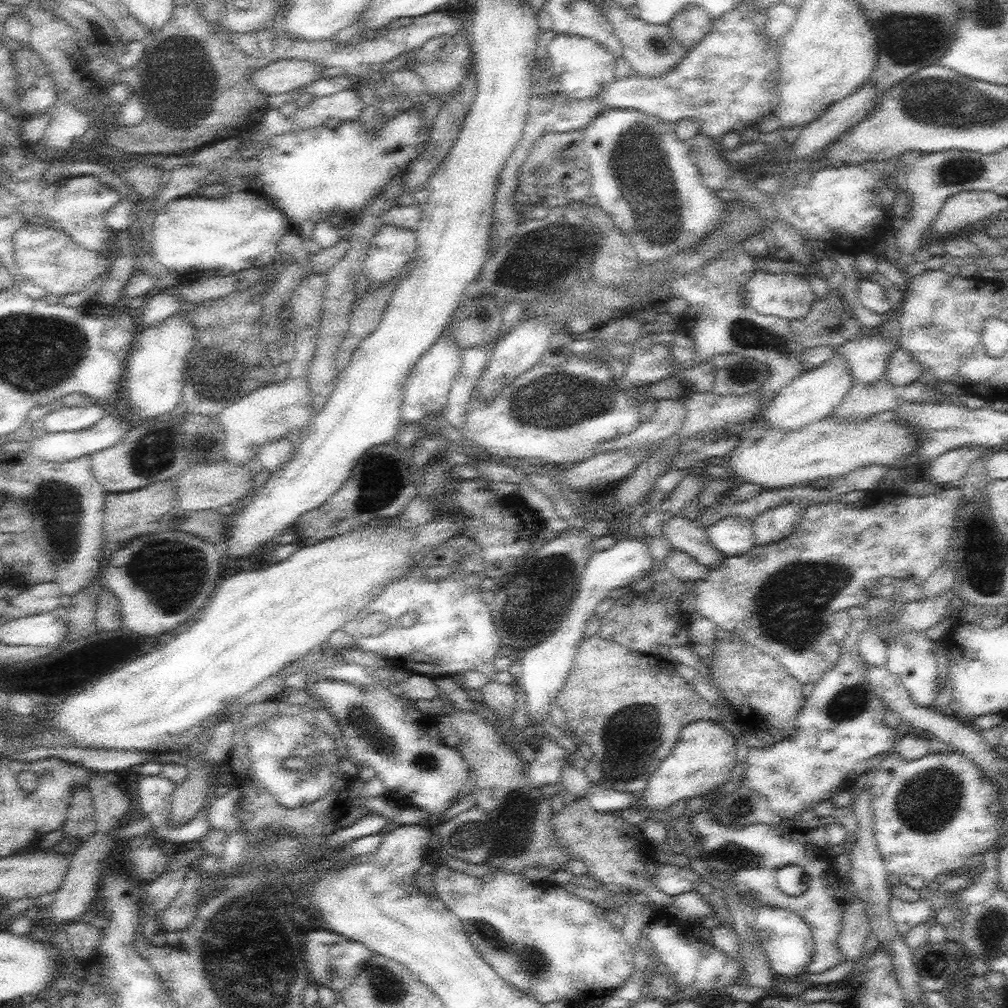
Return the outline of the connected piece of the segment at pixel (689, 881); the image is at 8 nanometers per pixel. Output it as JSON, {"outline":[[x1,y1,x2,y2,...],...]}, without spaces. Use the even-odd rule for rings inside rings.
{"outline":[[676,864,652,865,652,873,654,884,656,884,657,888,665,892,668,896,674,897,697,889,702,879,692,868,680,868,680,866,676,866]]}

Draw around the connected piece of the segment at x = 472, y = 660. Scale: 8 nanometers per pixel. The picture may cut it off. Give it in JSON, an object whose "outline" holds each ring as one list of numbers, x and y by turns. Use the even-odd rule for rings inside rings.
{"outline":[[468,533,448,539,415,562,401,578,391,582,382,594,370,601,368,610,362,610,342,629,353,636,358,646,362,646,364,650,380,652,392,662,398,660,399,668,408,670,411,675,423,674,434,678,477,670,487,675,490,681,496,680,494,660,503,654,502,642,498,627,495,626,492,606,484,603,480,595,480,582,487,574,479,550,480,545],[459,548,469,552,462,564,458,564,459,558,454,553],[433,566,451,566,453,573,444,580,432,579,425,572,429,568,432,570],[411,611,418,614,417,621,410,628,400,626,400,616],[372,612,386,612,390,618,390,626,376,638,360,642,362,634,359,622]]}

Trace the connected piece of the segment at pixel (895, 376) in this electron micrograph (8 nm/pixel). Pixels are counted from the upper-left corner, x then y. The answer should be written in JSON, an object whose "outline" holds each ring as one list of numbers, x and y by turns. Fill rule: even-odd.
{"outline":[[899,347,890,355,886,375,894,388,902,392,906,386,923,380,923,370,921,364,918,363,918,360,915,360,915,357,910,352]]}

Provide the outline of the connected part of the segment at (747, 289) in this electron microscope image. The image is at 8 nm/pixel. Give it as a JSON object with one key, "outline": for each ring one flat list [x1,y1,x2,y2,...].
{"outline":[[764,270,756,271,754,276,743,286,748,306,765,317,775,317,790,320,804,318,812,305,817,301,814,290,810,287,809,275,793,273,771,273]]}

